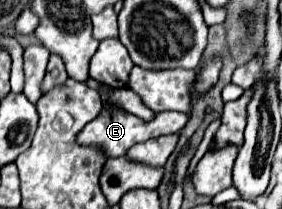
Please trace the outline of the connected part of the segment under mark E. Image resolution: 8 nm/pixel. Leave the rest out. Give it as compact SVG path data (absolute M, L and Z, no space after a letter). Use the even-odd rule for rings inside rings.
M108 105L102 107L98 119L92 119L80 133L78 133L78 143L80 145L88 145L88 147L98 147L106 157L122 157L126 155L126 151L138 143L138 141L148 141L148 139L156 139L160 135L170 135L170 133L178 133L184 125L188 123L188 115L186 113L178 113L178 111L160 111L154 115L154 119L144 121L120 107Z

